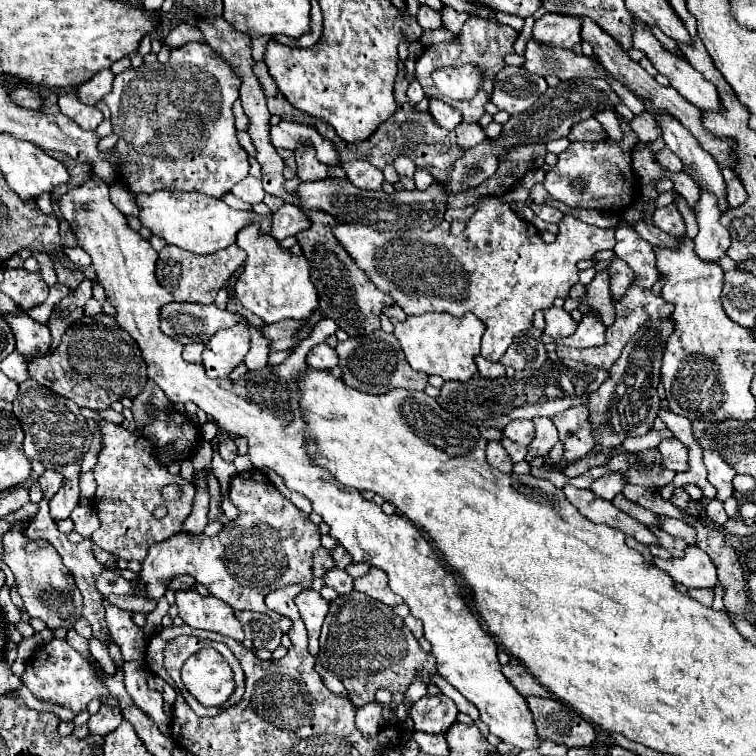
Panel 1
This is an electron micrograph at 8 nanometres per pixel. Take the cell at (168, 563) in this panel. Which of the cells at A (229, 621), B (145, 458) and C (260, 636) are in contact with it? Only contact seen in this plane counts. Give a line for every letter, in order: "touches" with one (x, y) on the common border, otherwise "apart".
A: touches (223, 601)
B: touches (157, 542)
C: touches (254, 611)

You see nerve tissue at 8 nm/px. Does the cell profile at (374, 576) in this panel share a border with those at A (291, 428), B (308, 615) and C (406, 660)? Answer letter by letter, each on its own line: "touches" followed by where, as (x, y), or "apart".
A: touches (387, 582)
B: apart
C: touches (373, 598)

